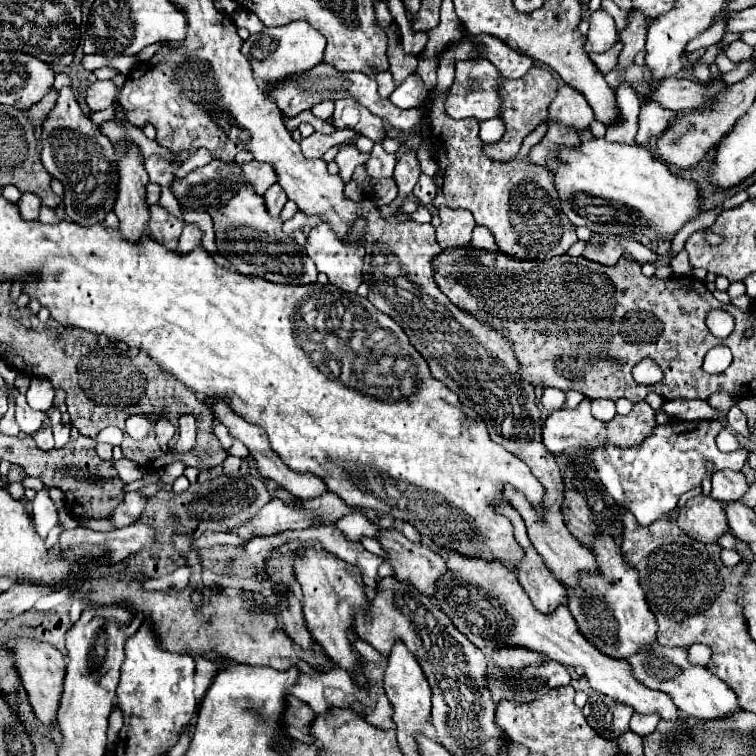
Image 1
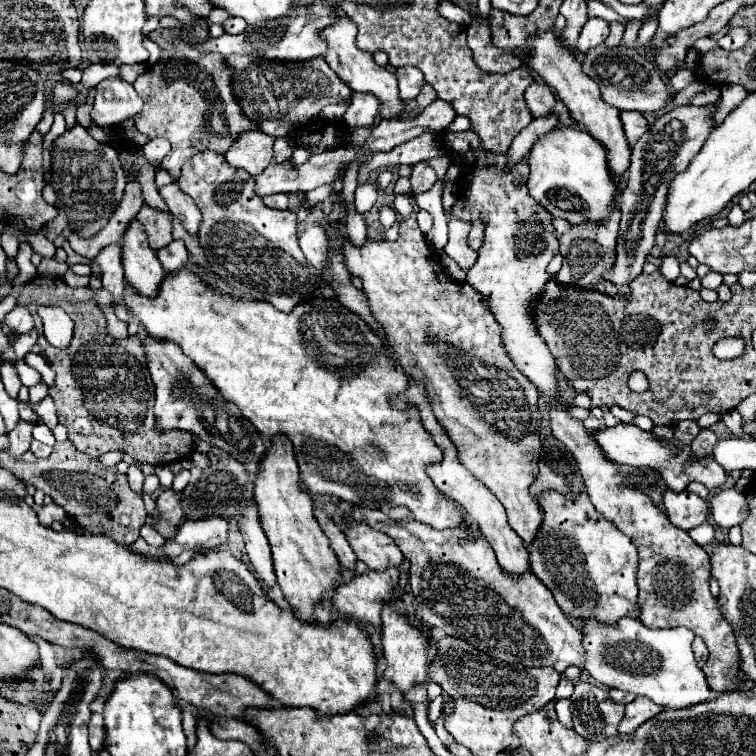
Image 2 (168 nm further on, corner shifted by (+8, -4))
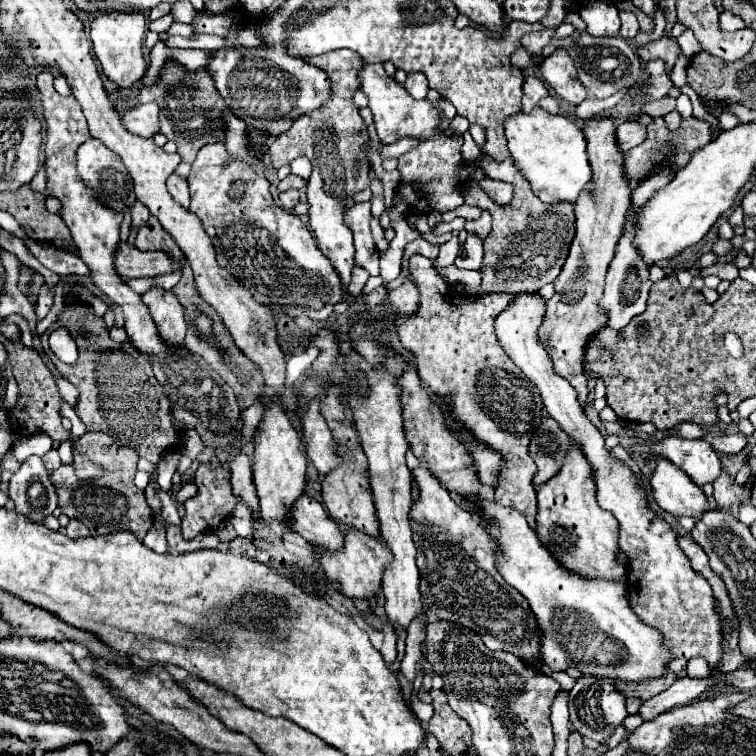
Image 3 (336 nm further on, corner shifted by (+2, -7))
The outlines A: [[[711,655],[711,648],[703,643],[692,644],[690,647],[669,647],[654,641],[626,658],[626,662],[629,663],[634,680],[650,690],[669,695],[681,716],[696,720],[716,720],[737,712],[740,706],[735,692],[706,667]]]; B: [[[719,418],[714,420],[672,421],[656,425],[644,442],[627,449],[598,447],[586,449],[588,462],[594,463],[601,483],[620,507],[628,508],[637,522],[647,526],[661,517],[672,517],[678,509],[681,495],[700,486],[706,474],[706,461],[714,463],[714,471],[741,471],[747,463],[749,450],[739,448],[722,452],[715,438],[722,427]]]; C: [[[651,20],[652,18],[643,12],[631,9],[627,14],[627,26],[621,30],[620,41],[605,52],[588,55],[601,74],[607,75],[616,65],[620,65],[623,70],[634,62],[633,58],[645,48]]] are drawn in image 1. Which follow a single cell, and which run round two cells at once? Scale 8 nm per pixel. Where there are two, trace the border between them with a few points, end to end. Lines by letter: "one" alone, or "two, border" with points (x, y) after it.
A: two, border (688, 647), (687, 658), (693, 663), (705, 667)
B: one
C: two, border (619, 41), (622, 43), (622, 50), (617, 58), (618, 64)

